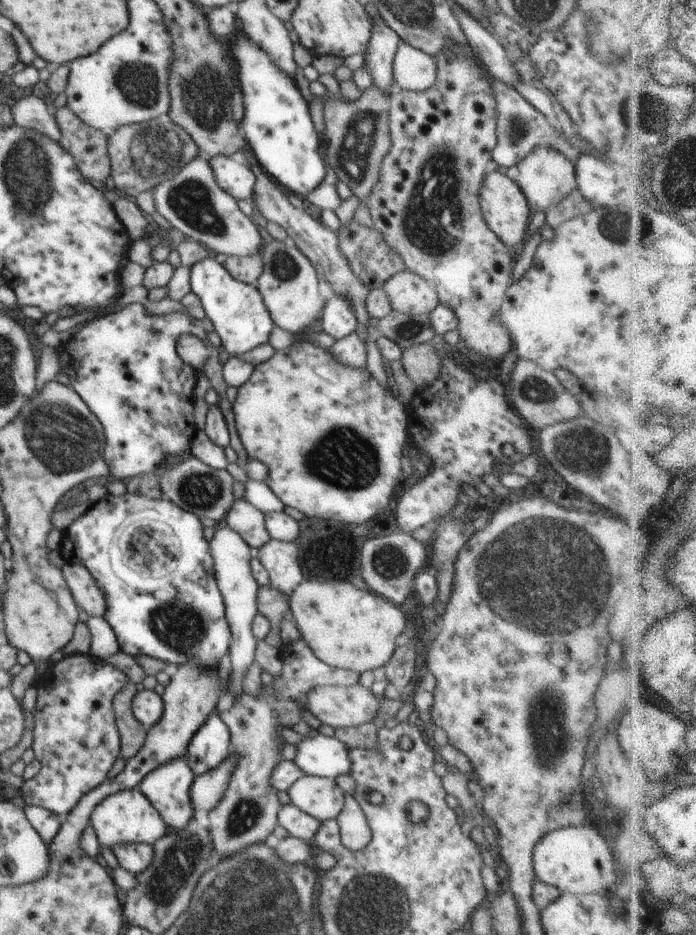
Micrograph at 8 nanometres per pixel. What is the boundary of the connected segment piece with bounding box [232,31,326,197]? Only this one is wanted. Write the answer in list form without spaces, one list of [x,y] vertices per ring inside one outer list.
[[[242,31],[238,32],[236,40],[232,42],[232,58],[238,64],[240,72],[238,78],[242,84],[240,90],[244,105],[242,122],[238,126],[248,144],[248,151],[256,156],[262,170],[274,178],[280,187],[286,187],[291,193],[306,197],[308,192],[314,190],[324,180],[326,173],[324,162],[318,154],[320,142],[310,117],[308,102],[302,97],[295,80],[274,64],[271,56]]]

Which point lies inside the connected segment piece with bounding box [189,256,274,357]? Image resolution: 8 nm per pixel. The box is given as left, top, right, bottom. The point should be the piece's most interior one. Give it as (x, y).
(239, 316)

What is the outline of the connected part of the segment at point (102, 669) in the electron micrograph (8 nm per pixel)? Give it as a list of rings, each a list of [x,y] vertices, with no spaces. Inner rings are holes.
[[[90,654],[59,655],[50,664],[50,670],[47,670],[36,686],[37,701],[33,713],[35,725],[31,747],[41,769],[31,779],[23,780],[19,784],[21,797],[26,805],[38,805],[63,817],[87,792],[108,778],[112,764],[121,754],[121,736],[112,710],[113,698],[128,682],[129,678],[121,670]]]

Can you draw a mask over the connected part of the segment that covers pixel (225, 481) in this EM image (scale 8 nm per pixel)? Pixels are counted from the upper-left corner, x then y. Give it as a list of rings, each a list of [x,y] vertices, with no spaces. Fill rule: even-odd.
[[[191,455],[187,459],[177,461],[167,460],[160,468],[162,497],[171,500],[185,511],[195,514],[200,518],[210,518],[216,523],[222,520],[231,506],[234,499],[235,479],[226,469],[215,469]]]

